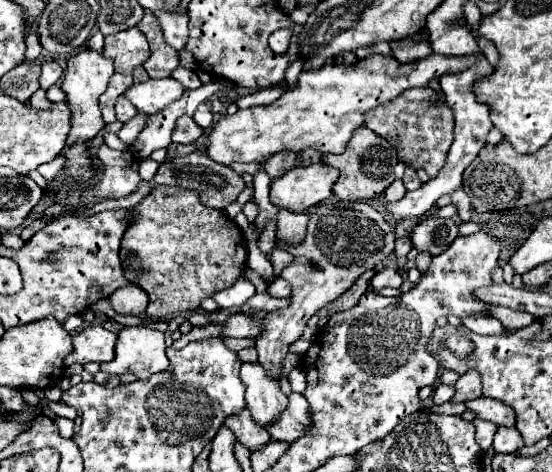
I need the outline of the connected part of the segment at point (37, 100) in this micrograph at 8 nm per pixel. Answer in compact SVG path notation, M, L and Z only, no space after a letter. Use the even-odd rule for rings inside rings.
M39 88L30 98L30 103L40 109L48 109L52 103L46 97L46 90Z

